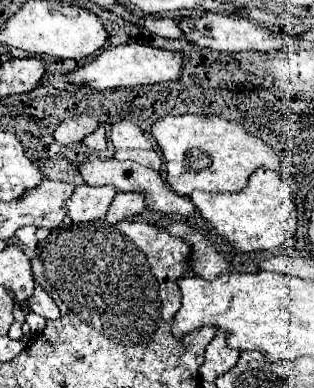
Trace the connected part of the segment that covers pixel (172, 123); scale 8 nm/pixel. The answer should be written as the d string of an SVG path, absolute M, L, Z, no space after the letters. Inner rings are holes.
M166 116L158 120L150 132L160 146L166 164L166 182L180 196L190 196L194 190L240 192L256 168L264 166L274 172L280 170L280 160L268 144L222 116Z

